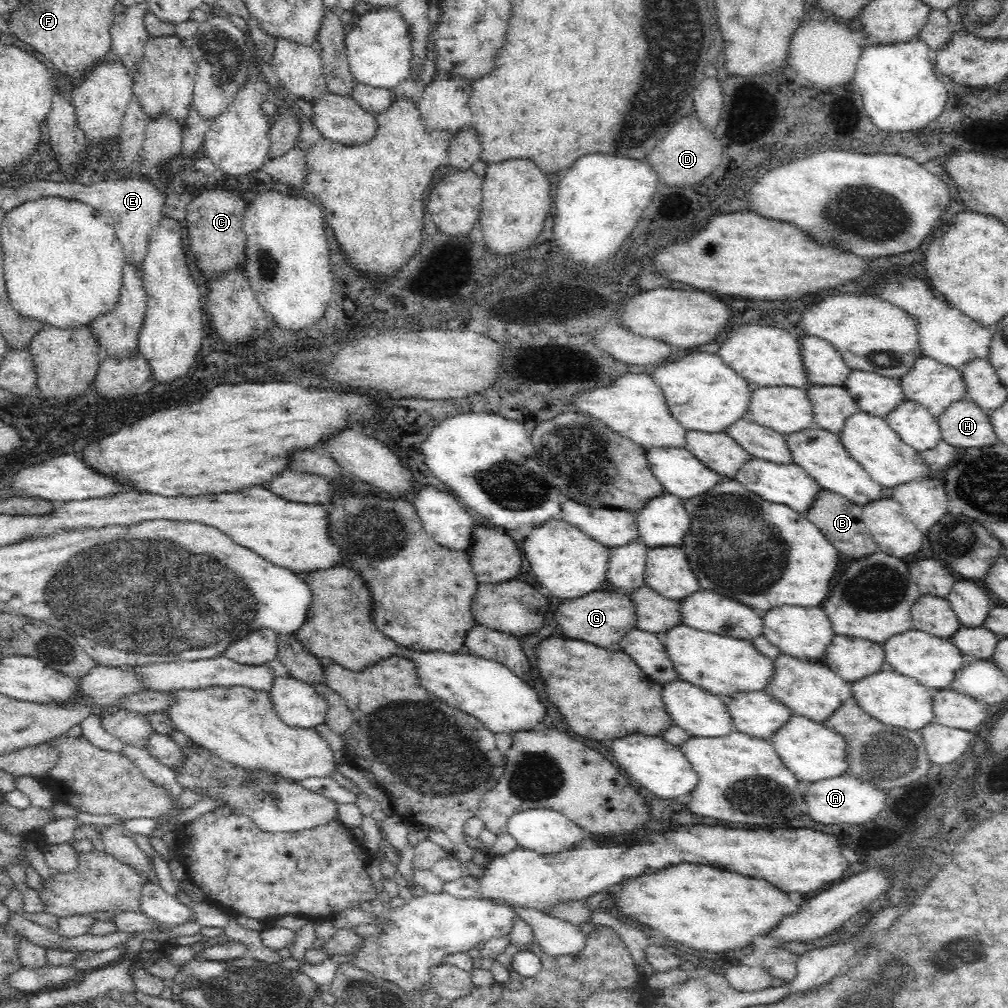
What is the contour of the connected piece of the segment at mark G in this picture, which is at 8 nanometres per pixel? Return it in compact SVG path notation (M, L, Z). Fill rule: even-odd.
M599 589L578 596L574 600L562 602L554 612L554 622L563 637L582 640L608 649L614 644L615 649L620 638L624 638L630 630L633 630L632 628L636 627L636 611L626 592Z

